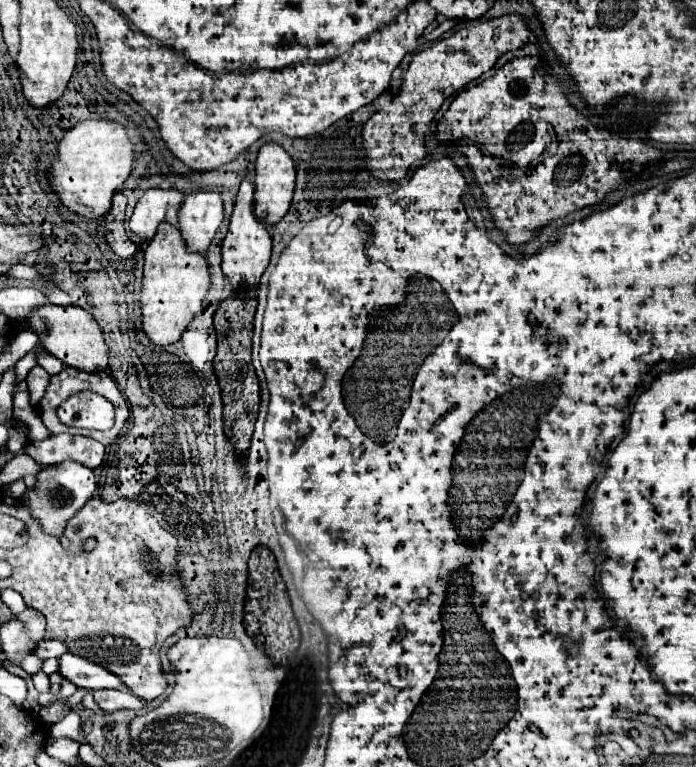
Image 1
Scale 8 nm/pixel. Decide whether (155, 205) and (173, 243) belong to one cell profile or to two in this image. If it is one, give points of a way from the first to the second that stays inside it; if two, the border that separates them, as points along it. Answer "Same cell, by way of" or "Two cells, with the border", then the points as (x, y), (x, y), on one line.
Two cells, with the border (148, 241), (152, 240), (155, 237), (158, 225), (161, 222), (165, 221), (169, 224), (172, 224), (173, 226), (178, 225)

